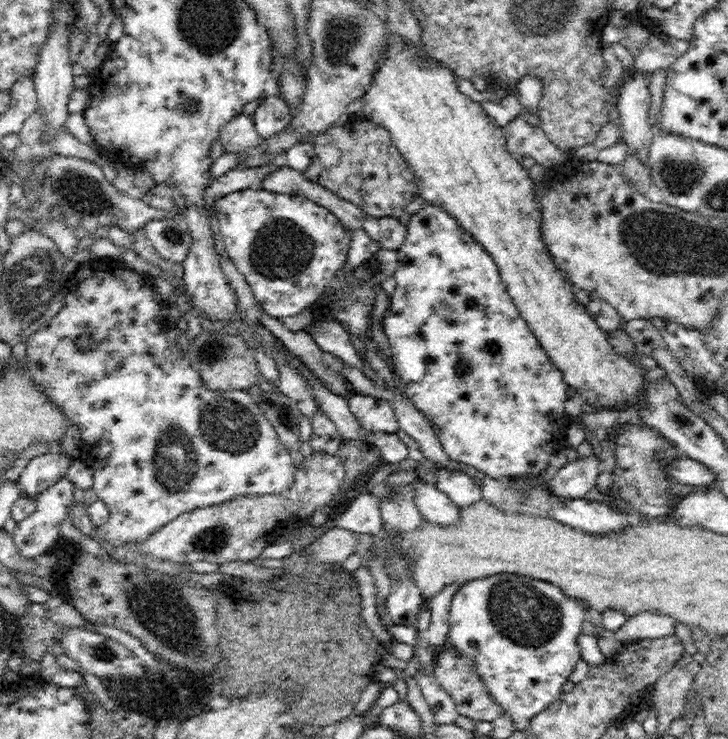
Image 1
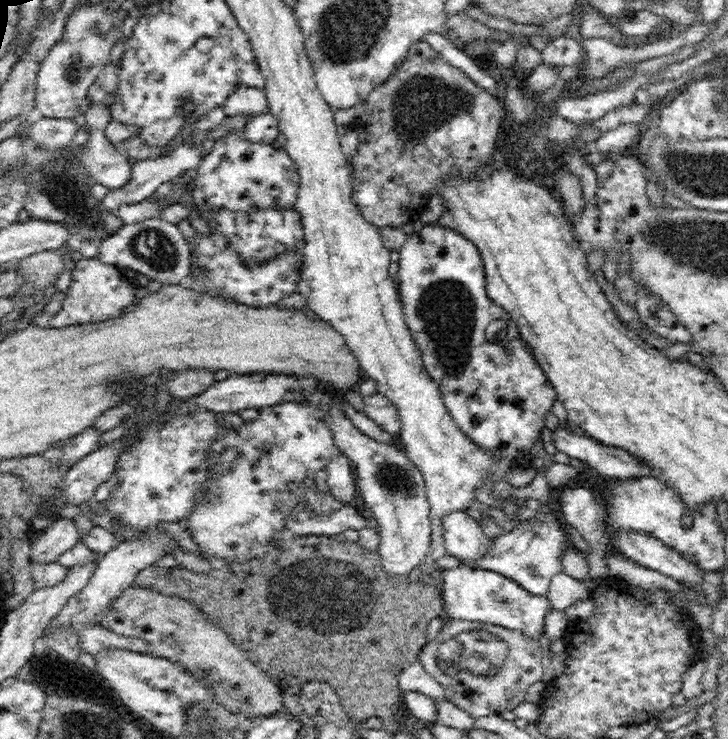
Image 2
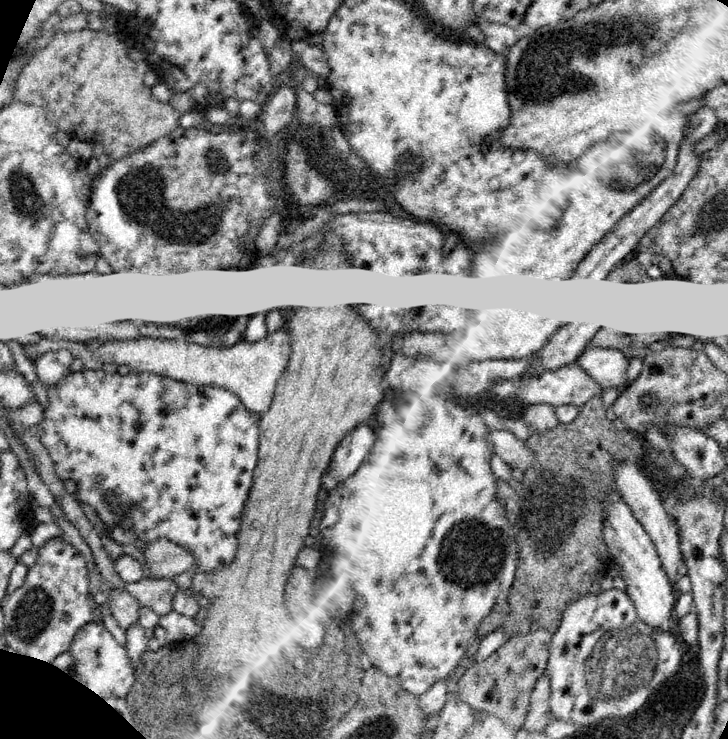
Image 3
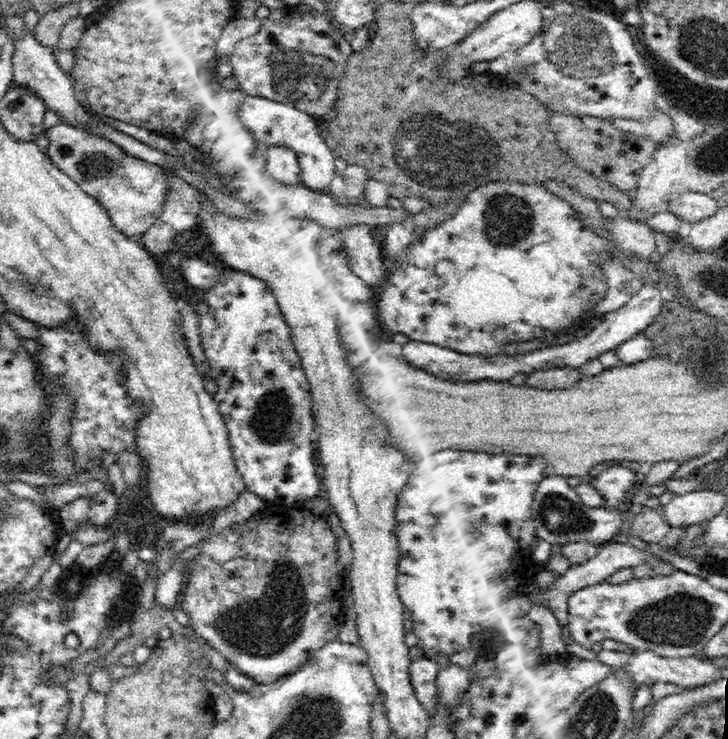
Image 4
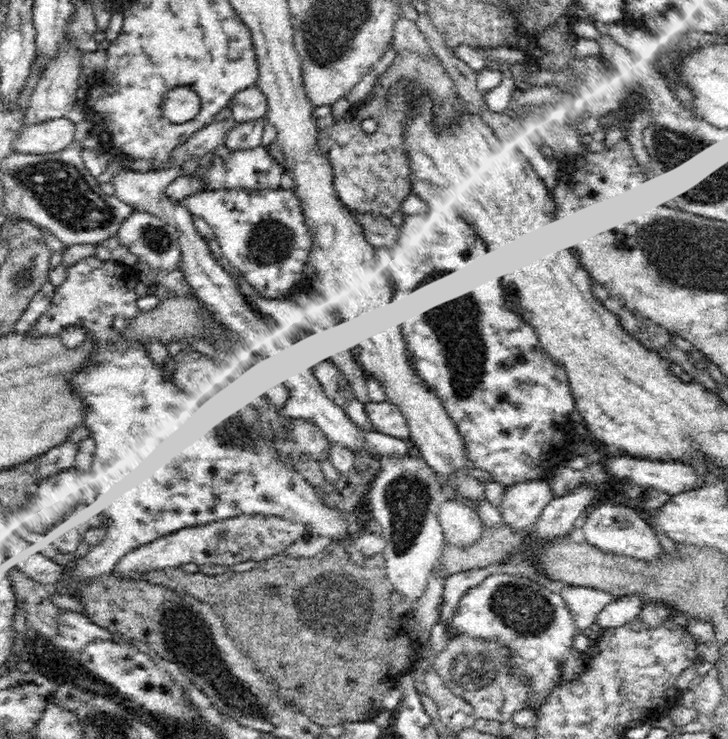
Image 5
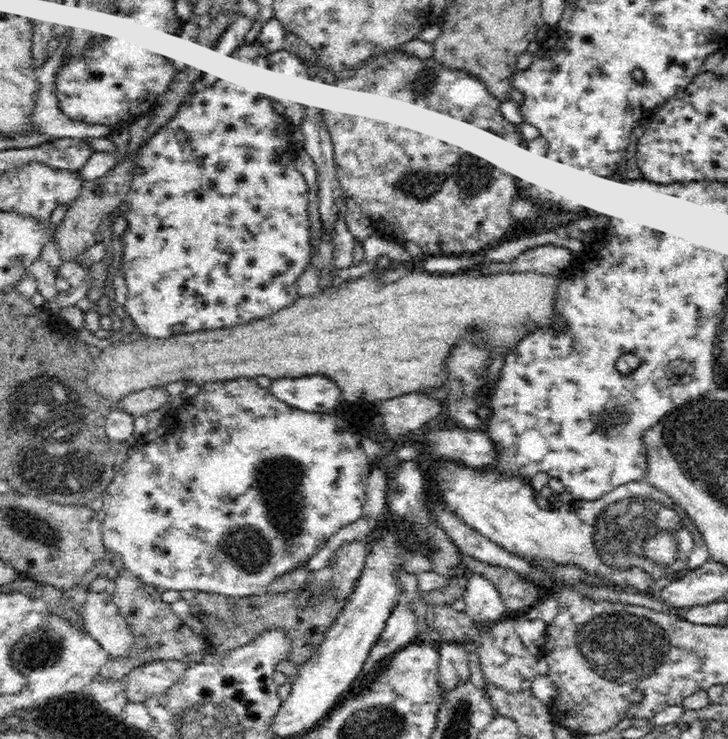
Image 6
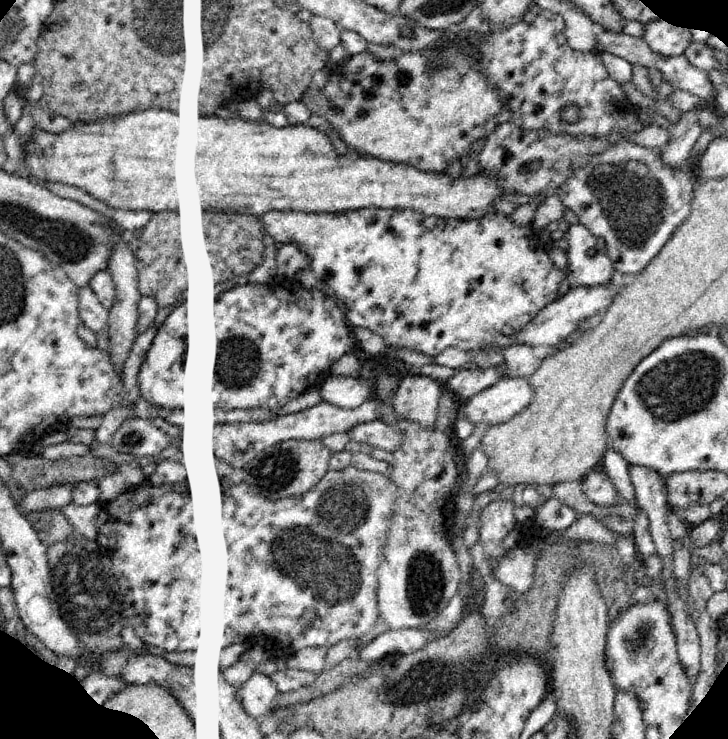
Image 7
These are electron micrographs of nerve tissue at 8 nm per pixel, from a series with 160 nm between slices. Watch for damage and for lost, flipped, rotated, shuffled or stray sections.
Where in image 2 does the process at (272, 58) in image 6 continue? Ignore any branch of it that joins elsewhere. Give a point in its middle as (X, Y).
(161, 62)

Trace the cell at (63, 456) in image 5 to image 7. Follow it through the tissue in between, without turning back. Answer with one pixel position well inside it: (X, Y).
(256, 693)

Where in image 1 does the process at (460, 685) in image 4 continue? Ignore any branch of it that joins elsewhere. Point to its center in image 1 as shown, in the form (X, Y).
(275, 114)

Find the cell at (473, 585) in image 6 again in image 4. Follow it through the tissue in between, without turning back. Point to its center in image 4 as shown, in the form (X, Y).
(282, 164)

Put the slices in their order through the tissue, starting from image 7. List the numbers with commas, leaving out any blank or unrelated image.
7, 1, 5, 2, 4, 3, 6

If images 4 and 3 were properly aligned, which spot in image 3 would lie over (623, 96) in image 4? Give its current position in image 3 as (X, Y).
(559, 702)

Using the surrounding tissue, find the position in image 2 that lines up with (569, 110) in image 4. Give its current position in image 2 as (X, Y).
(202, 656)

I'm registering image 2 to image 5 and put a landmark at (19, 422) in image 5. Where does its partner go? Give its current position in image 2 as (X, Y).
(25, 423)

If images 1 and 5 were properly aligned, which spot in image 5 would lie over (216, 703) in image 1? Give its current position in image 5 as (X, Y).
(226, 710)

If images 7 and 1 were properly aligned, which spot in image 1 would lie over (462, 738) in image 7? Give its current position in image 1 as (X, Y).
(120, 659)

